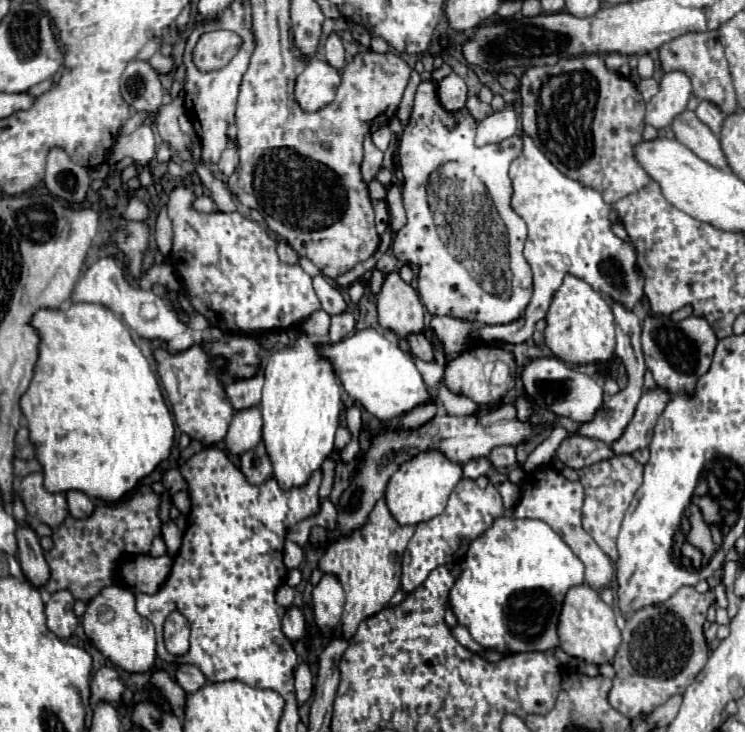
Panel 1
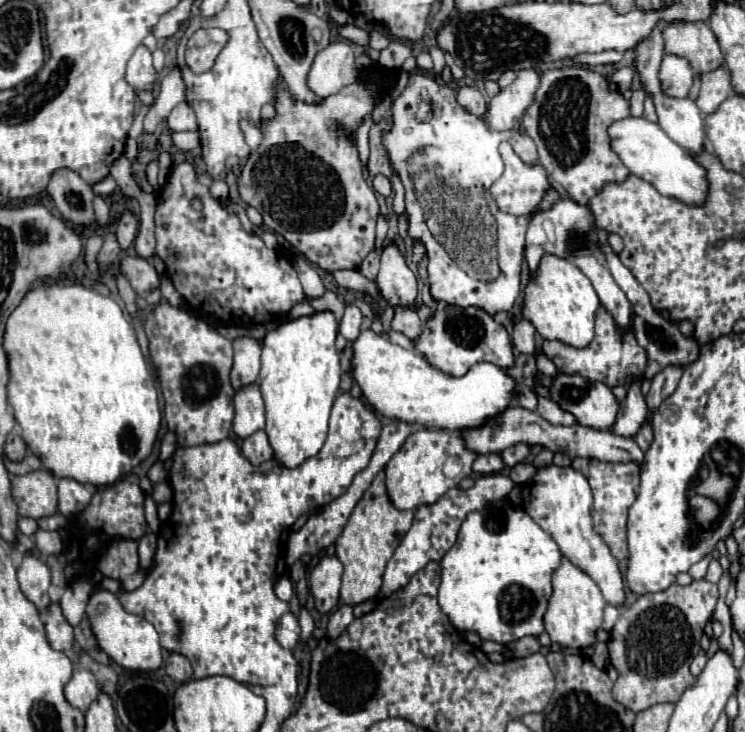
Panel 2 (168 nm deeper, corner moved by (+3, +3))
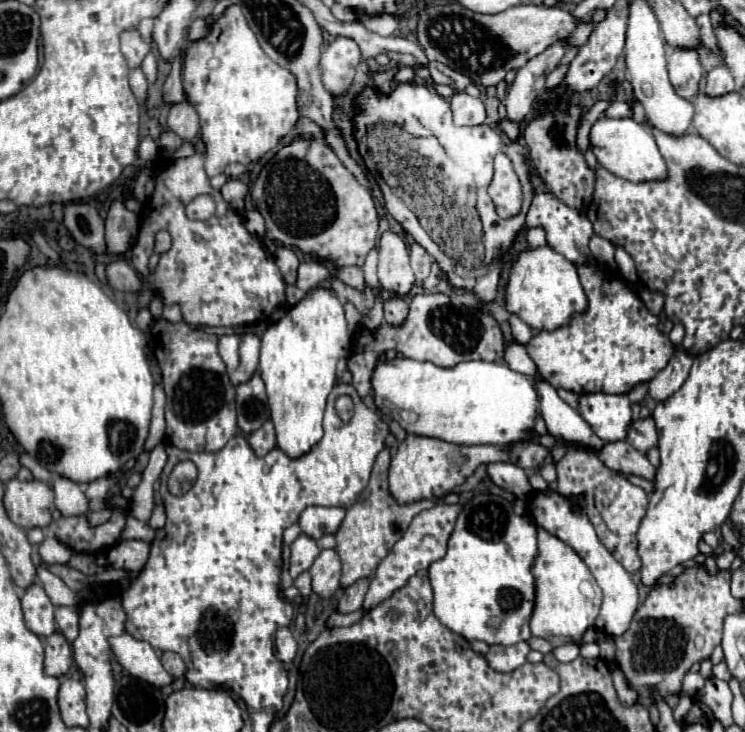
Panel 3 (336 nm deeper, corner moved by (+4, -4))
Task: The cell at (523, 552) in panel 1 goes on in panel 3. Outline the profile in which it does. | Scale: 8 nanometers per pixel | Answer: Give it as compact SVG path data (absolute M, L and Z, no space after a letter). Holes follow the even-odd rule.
M475 494L465 504L457 516L457 526L449 538L447 552L441 560L429 566L429 580L433 586L433 612L435 616L453 632L467 640L480 640L487 644L511 646L531 638L529 618L535 600L535 578L531 574L531 564L537 556L537 530L529 518L517 516L509 500L497 494ZM493 614L503 614L503 626L499 630L489 630L487 620Z

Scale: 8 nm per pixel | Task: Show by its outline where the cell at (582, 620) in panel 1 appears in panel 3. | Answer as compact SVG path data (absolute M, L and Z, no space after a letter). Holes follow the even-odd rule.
M537 528L539 554L531 566L535 576L535 608L531 616L531 634L545 638L551 646L579 642L589 626L593 626L601 608L601 588L581 556L557 536Z

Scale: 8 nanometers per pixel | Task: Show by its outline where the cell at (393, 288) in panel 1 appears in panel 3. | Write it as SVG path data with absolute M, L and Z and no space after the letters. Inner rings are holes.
M391 230L383 232L383 236L379 238L377 252L379 252L377 276L381 286L391 294L405 296L415 282L405 238L401 238Z

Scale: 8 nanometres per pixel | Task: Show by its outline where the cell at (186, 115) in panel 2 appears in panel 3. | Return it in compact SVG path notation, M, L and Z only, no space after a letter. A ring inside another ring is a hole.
M183 100L179 104L173 104L169 108L167 124L169 124L169 130L179 134L187 142L193 140L197 136L197 132L199 132L199 116L197 116L195 108L187 100Z

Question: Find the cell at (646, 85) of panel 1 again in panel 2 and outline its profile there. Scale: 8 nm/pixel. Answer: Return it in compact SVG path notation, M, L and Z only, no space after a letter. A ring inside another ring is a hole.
M638 89L632 93L630 97L630 105L632 105L632 115L634 117L642 117L644 115L644 99L646 99L646 91Z

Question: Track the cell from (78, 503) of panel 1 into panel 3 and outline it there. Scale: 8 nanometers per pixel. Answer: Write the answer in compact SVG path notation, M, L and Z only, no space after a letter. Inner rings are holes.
M55 476L53 488L55 488L55 506L63 516L87 514L87 498L79 488L79 484L75 484L69 478Z

